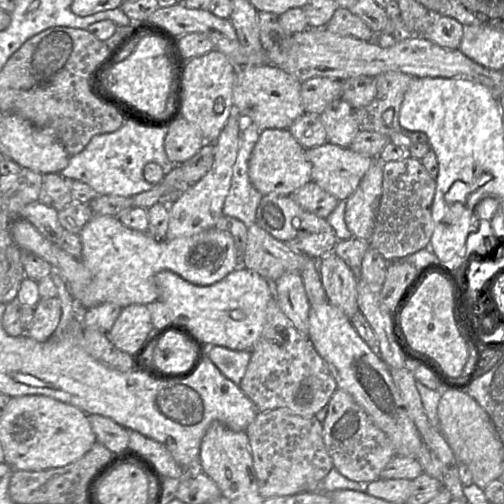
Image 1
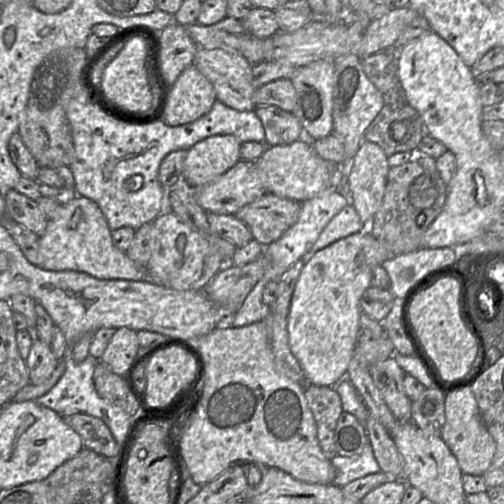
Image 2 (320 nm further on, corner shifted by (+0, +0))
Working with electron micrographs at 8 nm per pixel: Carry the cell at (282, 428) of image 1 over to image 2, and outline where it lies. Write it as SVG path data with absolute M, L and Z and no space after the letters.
M308 385L304 395L317 425L317 437L323 454L329 460L336 454L334 433L337 420L343 412L339 394L333 387Z

